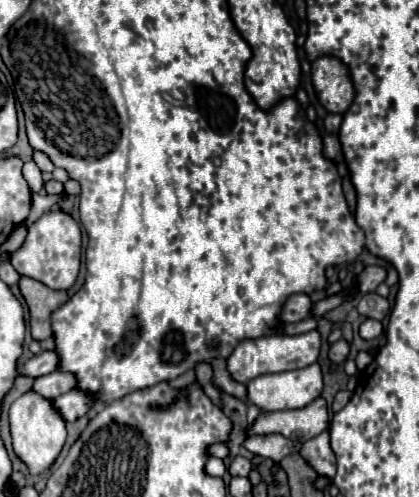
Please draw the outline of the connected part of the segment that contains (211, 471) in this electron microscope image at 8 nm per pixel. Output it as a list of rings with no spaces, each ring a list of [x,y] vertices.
[[[209,458],[207,464],[205,464],[205,472],[207,472],[209,476],[223,476],[223,474],[227,472],[227,466],[225,466],[223,460],[219,460],[219,458]]]

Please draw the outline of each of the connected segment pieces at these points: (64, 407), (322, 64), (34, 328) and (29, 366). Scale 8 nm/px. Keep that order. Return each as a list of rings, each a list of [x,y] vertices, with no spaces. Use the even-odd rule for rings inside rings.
[[[77,388],[53,400],[55,408],[59,408],[67,422],[75,422],[77,418],[85,416],[95,406],[95,402],[95,396],[87,396],[87,392],[79,392]]]
[[[319,56],[311,72],[321,104],[333,114],[345,114],[355,98],[349,68],[337,56]]]
[[[21,278],[19,282],[21,294],[29,306],[31,312],[31,336],[35,340],[43,340],[43,338],[51,338],[53,330],[51,330],[51,312],[59,306],[63,306],[69,296],[67,292],[57,292],[47,288],[45,284],[33,280],[33,278]],[[51,296],[53,296],[53,304],[51,304]]]
[[[45,350],[39,356],[33,356],[23,368],[19,368],[19,374],[27,374],[27,376],[43,376],[49,372],[55,372],[59,368],[59,356],[55,350]]]

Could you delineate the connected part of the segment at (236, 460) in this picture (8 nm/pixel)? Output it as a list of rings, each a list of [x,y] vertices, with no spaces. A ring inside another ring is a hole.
[[[236,456],[231,459],[228,471],[232,477],[242,476],[247,477],[252,469],[251,462],[241,456]]]

